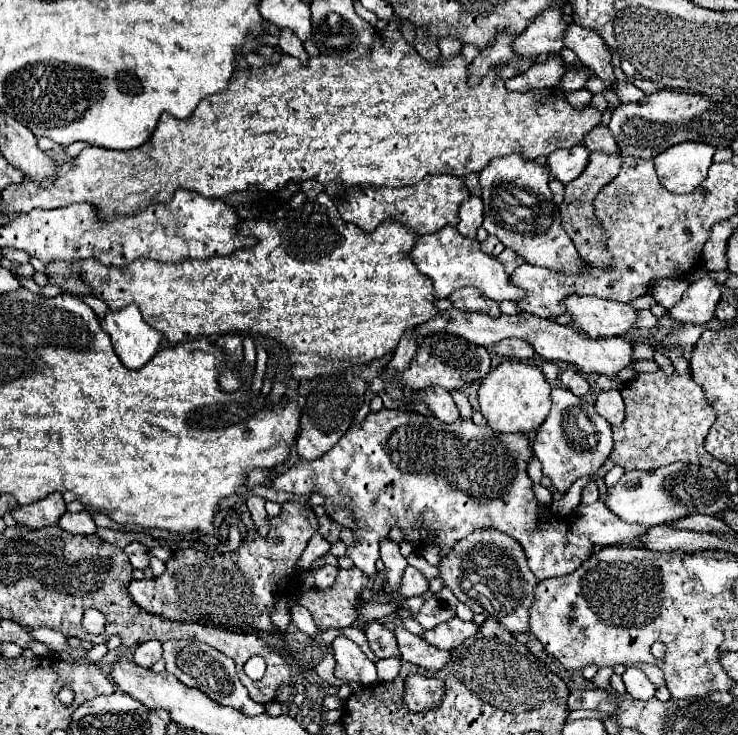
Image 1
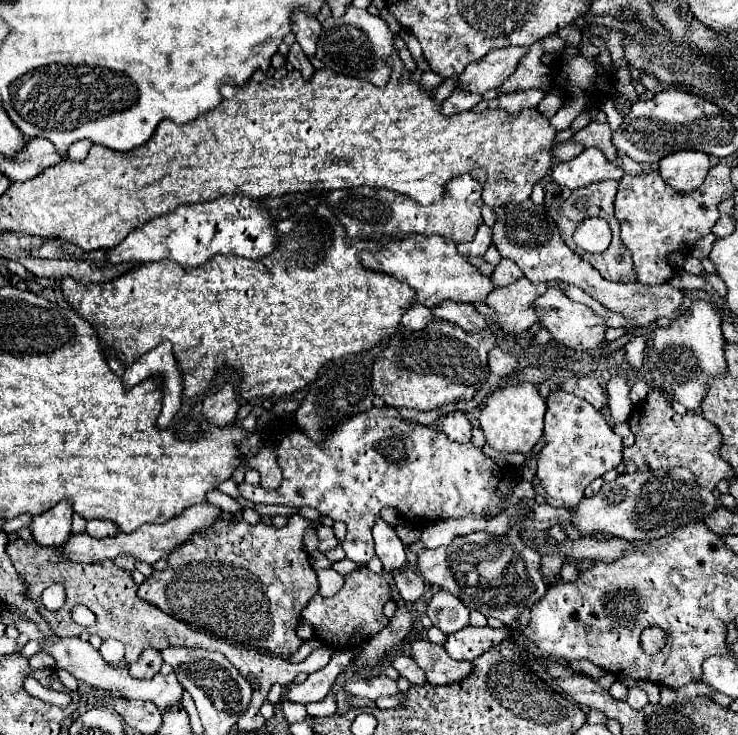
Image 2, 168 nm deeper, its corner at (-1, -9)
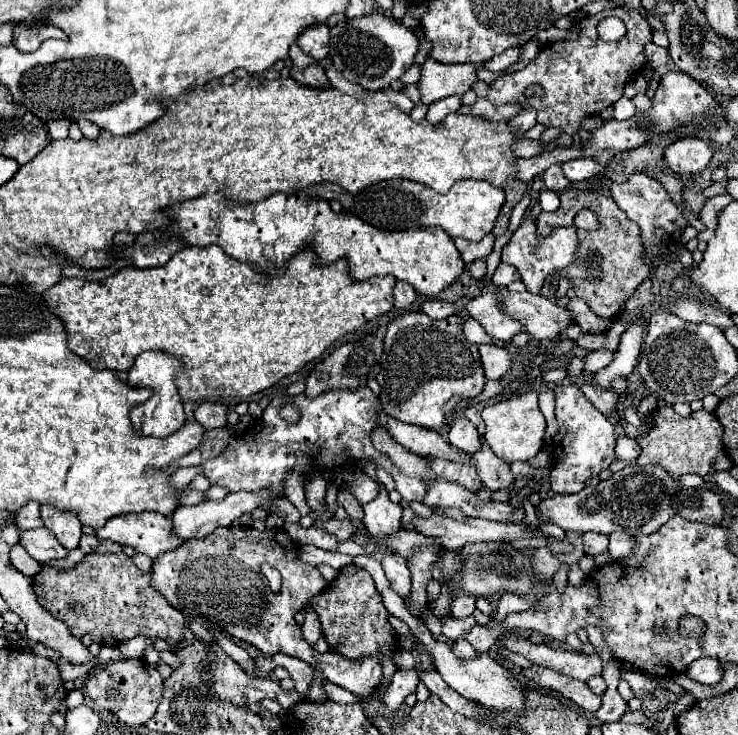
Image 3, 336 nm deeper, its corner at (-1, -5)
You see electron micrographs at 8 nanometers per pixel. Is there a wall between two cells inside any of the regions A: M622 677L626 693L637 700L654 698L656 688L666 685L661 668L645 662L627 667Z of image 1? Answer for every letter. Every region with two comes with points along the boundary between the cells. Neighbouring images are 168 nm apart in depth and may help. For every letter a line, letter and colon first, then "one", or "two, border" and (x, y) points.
A: two, border (634, 666), (648, 678), (655, 688)

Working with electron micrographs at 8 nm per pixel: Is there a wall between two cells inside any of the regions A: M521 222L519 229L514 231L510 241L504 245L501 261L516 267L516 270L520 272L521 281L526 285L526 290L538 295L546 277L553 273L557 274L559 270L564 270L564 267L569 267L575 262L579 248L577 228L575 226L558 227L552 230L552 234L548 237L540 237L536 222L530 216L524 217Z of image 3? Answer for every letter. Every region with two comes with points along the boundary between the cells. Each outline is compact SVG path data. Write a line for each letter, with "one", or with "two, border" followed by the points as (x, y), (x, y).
A: one

